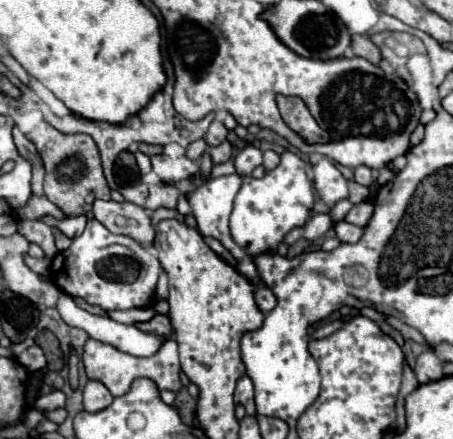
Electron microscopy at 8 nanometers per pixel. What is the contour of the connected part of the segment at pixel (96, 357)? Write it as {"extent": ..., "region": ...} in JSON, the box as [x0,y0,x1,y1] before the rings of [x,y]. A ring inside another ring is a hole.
{"extent":[82,313,182,397],"region":[[[156,313],[150,321],[140,321],[136,323],[136,327],[144,333],[152,333],[152,335],[162,335],[164,337],[164,343],[162,347],[152,355],[152,357],[134,357],[134,355],[128,355],[128,353],[122,353],[118,351],[116,347],[108,345],[108,343],[102,343],[102,341],[96,341],[96,339],[88,339],[86,345],[84,345],[84,353],[82,353],[82,361],[84,361],[84,367],[86,367],[86,375],[88,379],[92,381],[100,381],[102,385],[106,385],[106,389],[114,395],[114,397],[120,397],[120,395],[126,395],[132,387],[132,383],[138,379],[138,377],[148,377],[152,379],[159,390],[167,389],[178,392],[182,388],[180,380],[180,363],[178,363],[178,349],[176,349],[176,341],[174,341],[174,329],[172,329],[172,323],[170,323],[170,317],[168,315],[160,315]]]}

